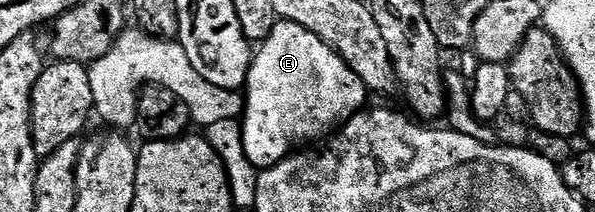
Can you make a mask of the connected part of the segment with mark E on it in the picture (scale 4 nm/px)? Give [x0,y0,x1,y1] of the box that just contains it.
[240,21,367,167]

